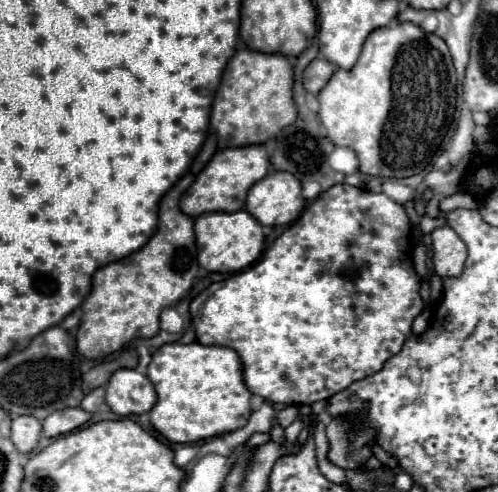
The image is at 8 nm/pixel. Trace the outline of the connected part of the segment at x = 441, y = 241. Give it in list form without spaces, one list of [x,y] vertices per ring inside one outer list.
[[[437,227],[431,233],[433,239],[433,269],[439,277],[457,277],[463,271],[467,259],[467,247],[461,237],[449,227]]]

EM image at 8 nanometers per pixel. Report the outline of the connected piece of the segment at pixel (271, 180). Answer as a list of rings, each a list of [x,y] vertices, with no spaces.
[[[271,171],[265,179],[257,181],[247,195],[245,209],[261,225],[287,225],[293,223],[305,207],[301,183],[289,171]]]

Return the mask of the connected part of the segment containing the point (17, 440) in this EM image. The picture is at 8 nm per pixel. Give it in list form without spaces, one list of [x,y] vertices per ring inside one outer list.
[[[21,415],[21,417],[13,419],[11,441],[19,451],[31,453],[37,447],[39,437],[41,437],[41,421],[39,419],[33,419],[31,415]]]

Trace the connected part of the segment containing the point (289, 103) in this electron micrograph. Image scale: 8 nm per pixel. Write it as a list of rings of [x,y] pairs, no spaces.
[[[239,49],[225,67],[215,93],[211,127],[217,133],[219,149],[267,143],[285,125],[293,123],[297,109],[293,103],[293,65],[285,55],[265,55],[253,49]]]

